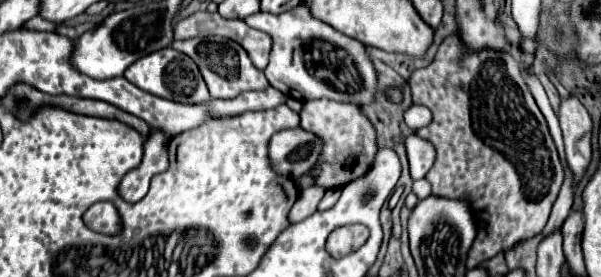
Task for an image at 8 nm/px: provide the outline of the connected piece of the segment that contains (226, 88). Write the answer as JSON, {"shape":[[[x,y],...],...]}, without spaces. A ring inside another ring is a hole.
{"shape":[[[214,35],[212,37],[194,37],[194,39],[184,39],[184,41],[174,41],[172,47],[194,59],[194,63],[200,67],[202,77],[210,89],[210,95],[216,99],[218,97],[232,99],[244,91],[264,91],[268,87],[264,71],[256,69],[254,63],[250,61],[248,53],[244,51],[244,47],[240,47],[232,39],[214,37]],[[236,57],[238,57],[238,63],[236,63]]]}

